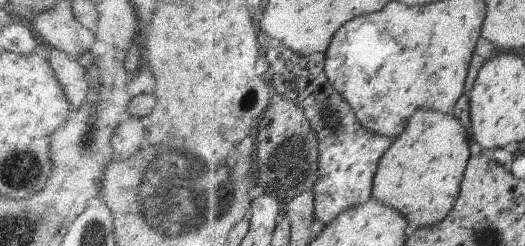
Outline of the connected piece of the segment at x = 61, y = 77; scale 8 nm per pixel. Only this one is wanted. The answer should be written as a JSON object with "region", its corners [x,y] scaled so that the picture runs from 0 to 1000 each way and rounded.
{"region":[[[91,191],[91,207],[93,260],[135,419],[133,455],[143,455],[168,382],[166,285],[116,199]]]}

